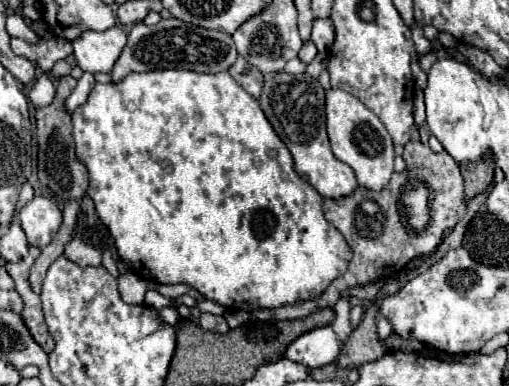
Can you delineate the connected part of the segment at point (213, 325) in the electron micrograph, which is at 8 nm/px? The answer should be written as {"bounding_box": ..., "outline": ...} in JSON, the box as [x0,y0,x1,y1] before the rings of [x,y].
{"bounding_box":[198,312,230,334],"outline":[[[202,312],[200,318],[198,318],[198,322],[200,322],[200,326],[202,326],[204,330],[210,330],[210,332],[220,332],[220,334],[224,334],[224,332],[230,330],[228,324],[226,324],[226,320],[224,320],[222,316],[214,316],[214,314]]]}

